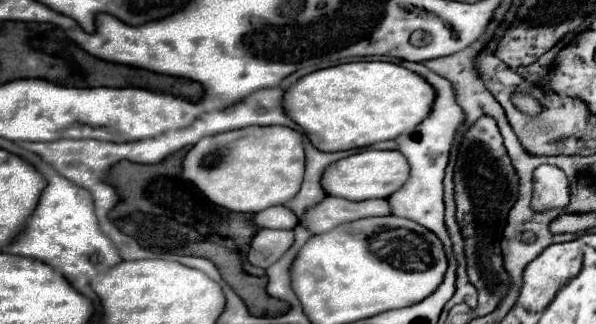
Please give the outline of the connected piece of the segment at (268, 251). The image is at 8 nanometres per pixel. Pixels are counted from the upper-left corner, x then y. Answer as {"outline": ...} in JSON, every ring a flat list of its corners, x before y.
{"outline":[[262,229,254,235,248,251,248,261,256,267,268,269,274,265,294,243,294,231]]}

